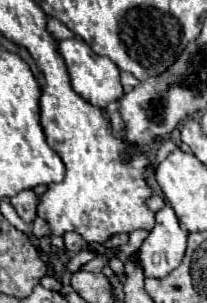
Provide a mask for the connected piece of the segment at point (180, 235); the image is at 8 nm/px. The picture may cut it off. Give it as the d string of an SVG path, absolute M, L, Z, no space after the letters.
M170 205L156 213L156 225L144 239L142 247L134 253L136 263L142 267L144 277L162 279L174 271L186 251L188 233L180 229L176 213Z

